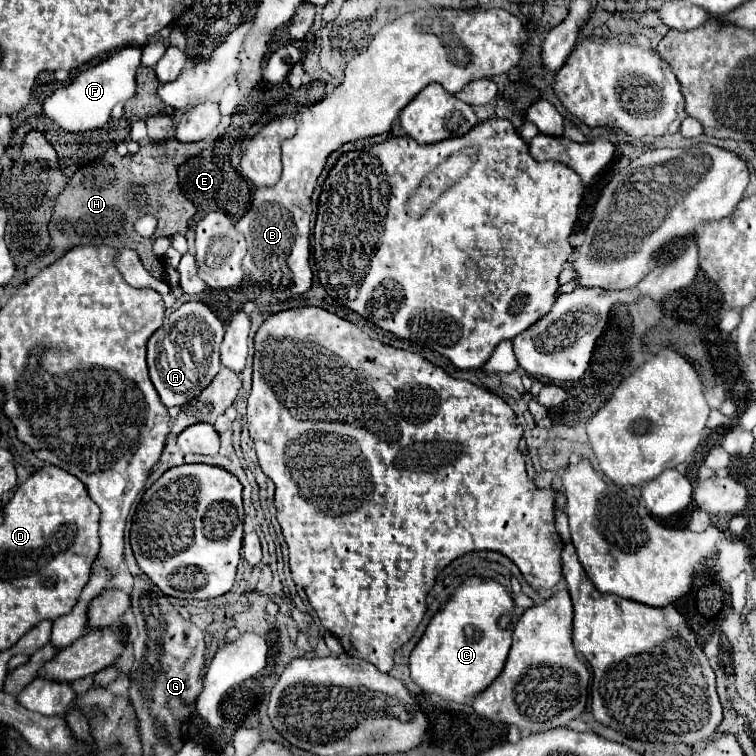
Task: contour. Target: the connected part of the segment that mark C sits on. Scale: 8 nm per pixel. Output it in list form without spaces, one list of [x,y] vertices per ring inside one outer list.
[[[480,576],[466,578],[456,588],[454,596],[446,602],[444,608],[430,620],[426,632],[414,646],[410,654],[412,680],[428,694],[438,694],[440,698],[450,698],[454,702],[464,704],[466,698],[474,698],[502,672],[510,650],[510,634],[514,626],[516,626],[516,616],[514,616],[514,600],[510,592],[492,578],[480,578]]]

